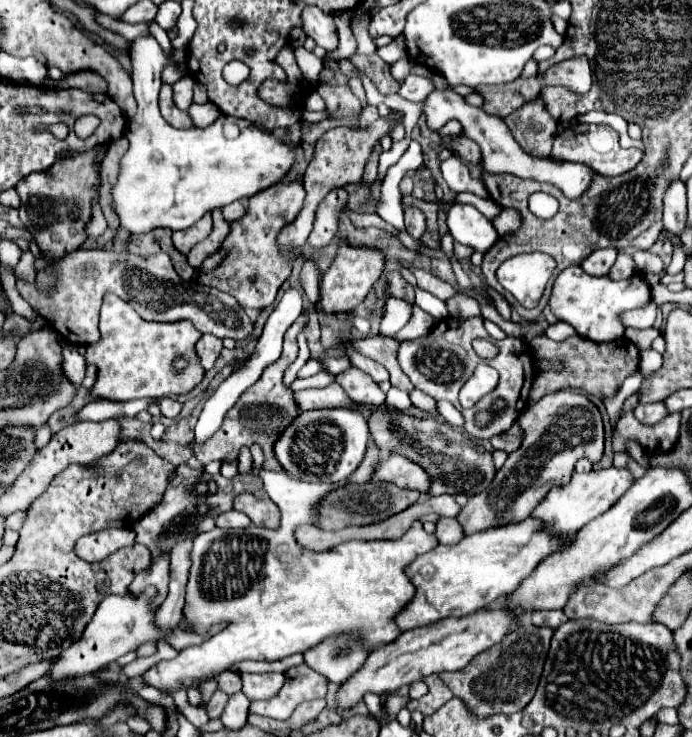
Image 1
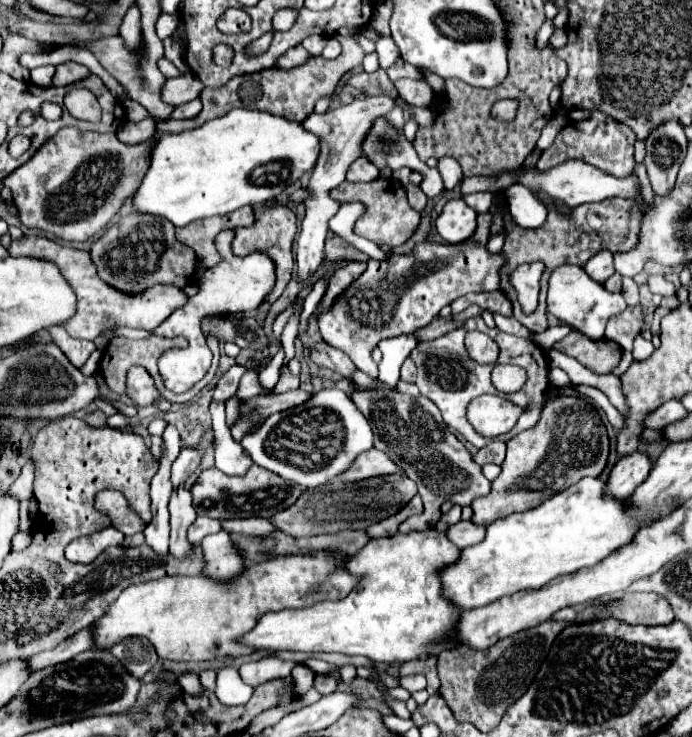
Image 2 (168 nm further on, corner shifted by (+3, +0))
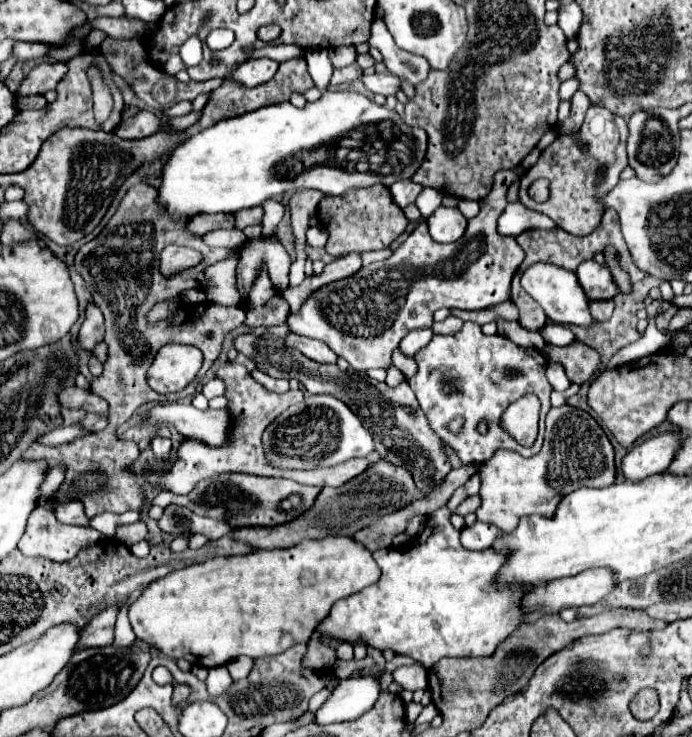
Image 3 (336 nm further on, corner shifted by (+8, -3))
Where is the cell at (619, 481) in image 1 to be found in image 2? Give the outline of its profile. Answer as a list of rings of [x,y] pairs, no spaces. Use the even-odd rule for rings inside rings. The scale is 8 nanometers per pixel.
[[[632,453],[618,459],[604,483],[604,495],[610,499],[626,499],[640,483],[644,483],[650,469],[652,461],[644,453]]]

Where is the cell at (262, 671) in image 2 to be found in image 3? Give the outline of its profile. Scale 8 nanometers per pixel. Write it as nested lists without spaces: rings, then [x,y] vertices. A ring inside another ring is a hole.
[[[235,658],[233,662],[227,664],[229,674],[233,676],[233,680],[247,678],[247,674],[251,672],[251,666],[253,666],[253,660],[251,660],[251,658]]]

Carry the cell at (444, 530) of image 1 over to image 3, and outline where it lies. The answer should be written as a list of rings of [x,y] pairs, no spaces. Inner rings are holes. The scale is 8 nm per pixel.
[[[475,522],[471,528],[467,526],[461,530],[461,544],[469,550],[485,550],[493,546],[497,536],[499,536],[499,528],[485,522]]]

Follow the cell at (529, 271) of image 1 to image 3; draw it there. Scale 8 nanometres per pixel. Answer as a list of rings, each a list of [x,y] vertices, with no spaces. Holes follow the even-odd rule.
[[[533,264],[528,267],[520,280],[522,288],[533,296],[533,300],[543,308],[549,320],[557,324],[579,324],[589,326],[593,324],[593,318],[589,314],[589,300],[573,272],[567,272],[563,268],[557,268],[553,264]]]

